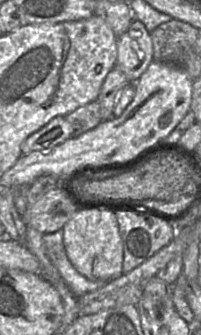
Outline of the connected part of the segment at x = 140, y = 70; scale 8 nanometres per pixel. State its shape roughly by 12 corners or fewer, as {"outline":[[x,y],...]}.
{"outline":[[134,19],[117,37],[115,66],[136,83],[154,60],[150,31]]}

